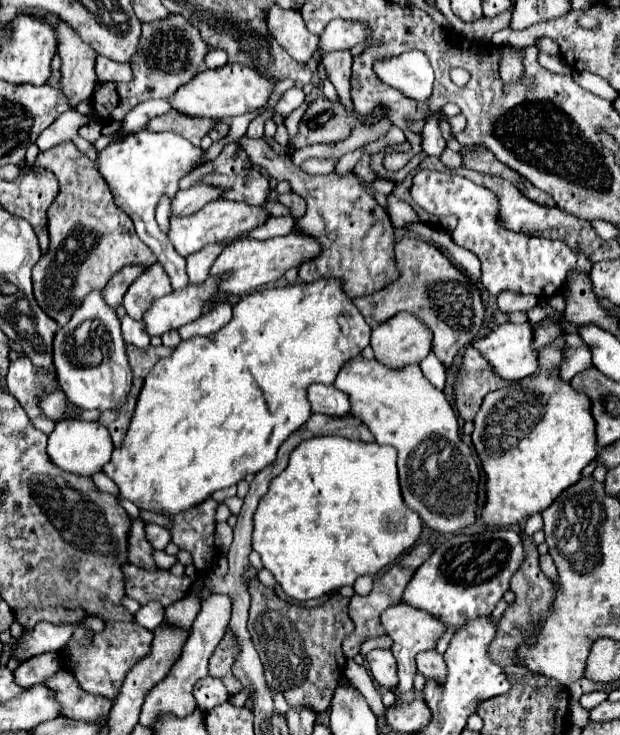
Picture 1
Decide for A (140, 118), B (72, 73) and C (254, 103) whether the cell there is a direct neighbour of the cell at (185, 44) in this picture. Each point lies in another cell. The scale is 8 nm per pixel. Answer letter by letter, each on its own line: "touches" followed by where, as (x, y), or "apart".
A: touches (140, 103)
B: touches (93, 89)
C: touches (185, 83)

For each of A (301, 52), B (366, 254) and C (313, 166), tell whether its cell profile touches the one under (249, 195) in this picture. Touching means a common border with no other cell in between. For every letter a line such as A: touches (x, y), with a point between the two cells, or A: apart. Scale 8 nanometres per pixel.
A: apart
B: touches (250, 159)
C: apart

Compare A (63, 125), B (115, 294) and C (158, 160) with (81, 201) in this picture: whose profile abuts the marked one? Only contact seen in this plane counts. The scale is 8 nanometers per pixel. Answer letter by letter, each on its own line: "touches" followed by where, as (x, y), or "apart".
A: touches (75, 145)
B: touches (122, 267)
C: touches (126, 214)

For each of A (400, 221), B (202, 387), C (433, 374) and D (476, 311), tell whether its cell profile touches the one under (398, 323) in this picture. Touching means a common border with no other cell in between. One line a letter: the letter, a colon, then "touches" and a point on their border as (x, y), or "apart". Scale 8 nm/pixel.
A: apart
B: touches (370, 336)
C: touches (425, 357)
D: touches (416, 318)

